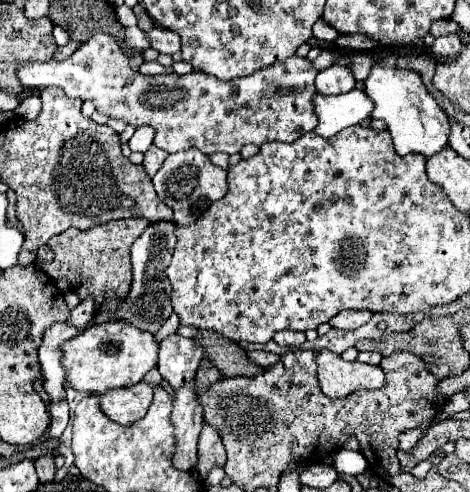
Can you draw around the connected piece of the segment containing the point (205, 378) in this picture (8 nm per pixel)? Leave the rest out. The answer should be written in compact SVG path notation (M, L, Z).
M202 358L200 368L198 368L198 374L196 374L196 382L194 382L196 384L196 390L198 392L206 392L206 388L210 384L214 384L216 380L220 380L220 378L222 378L220 370L218 368L212 368L212 364Z

